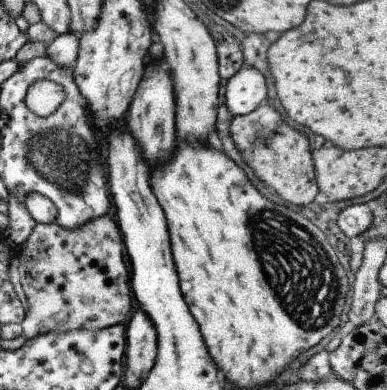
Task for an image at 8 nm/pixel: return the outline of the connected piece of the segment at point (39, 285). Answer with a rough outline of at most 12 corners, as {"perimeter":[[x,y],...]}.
{"perimeter":[[38,223],[16,251],[26,341],[118,326],[120,231]]}

